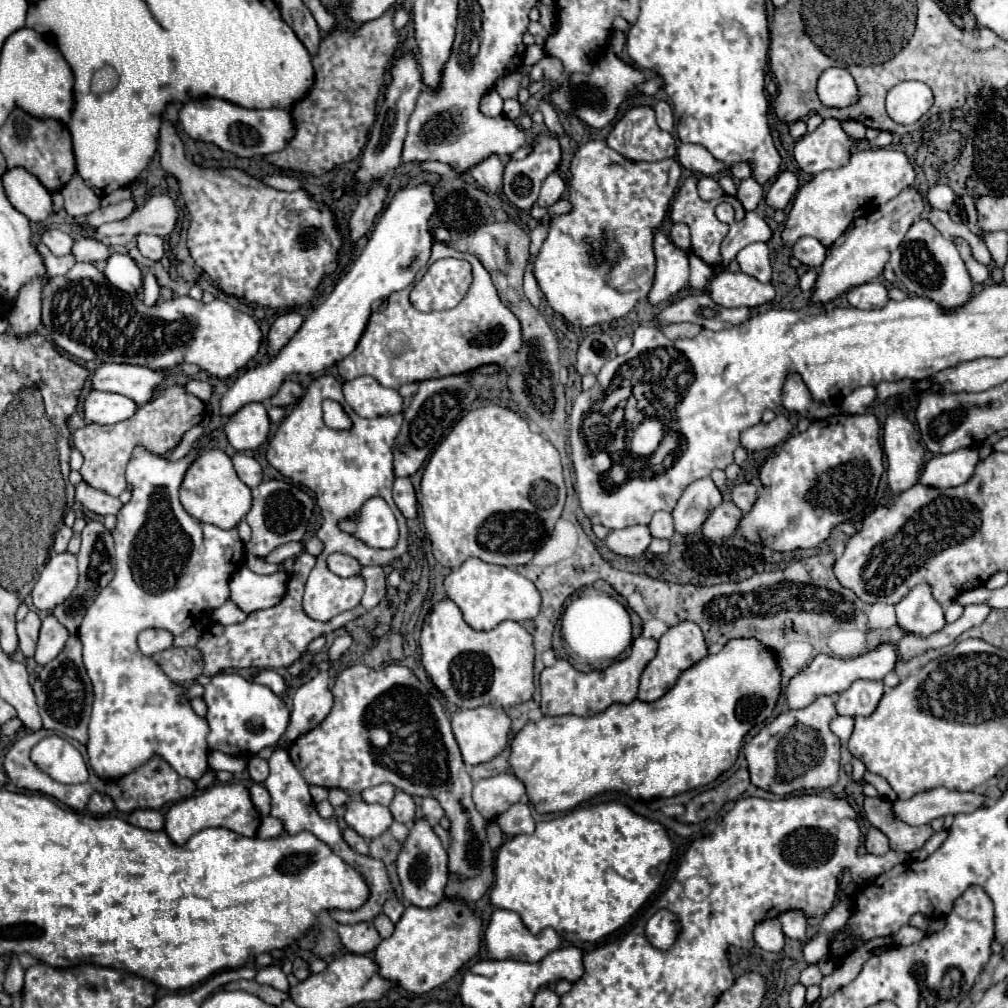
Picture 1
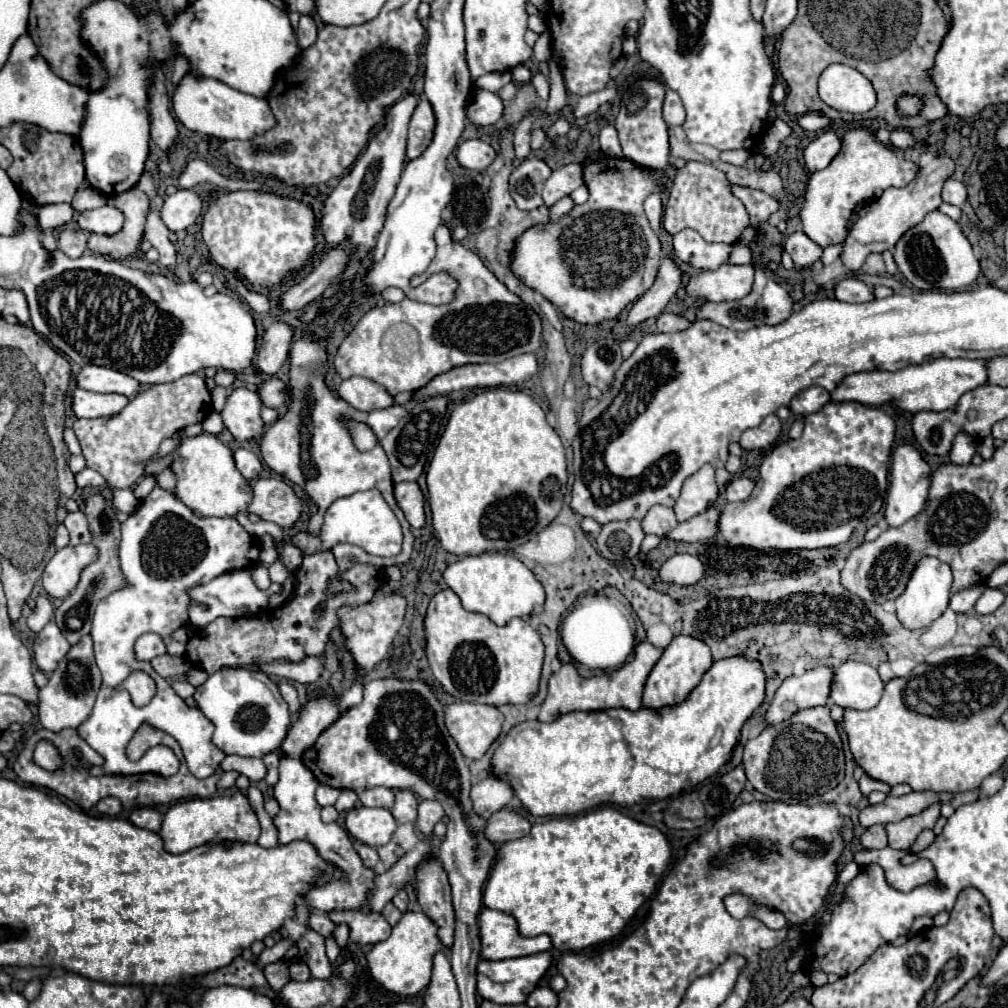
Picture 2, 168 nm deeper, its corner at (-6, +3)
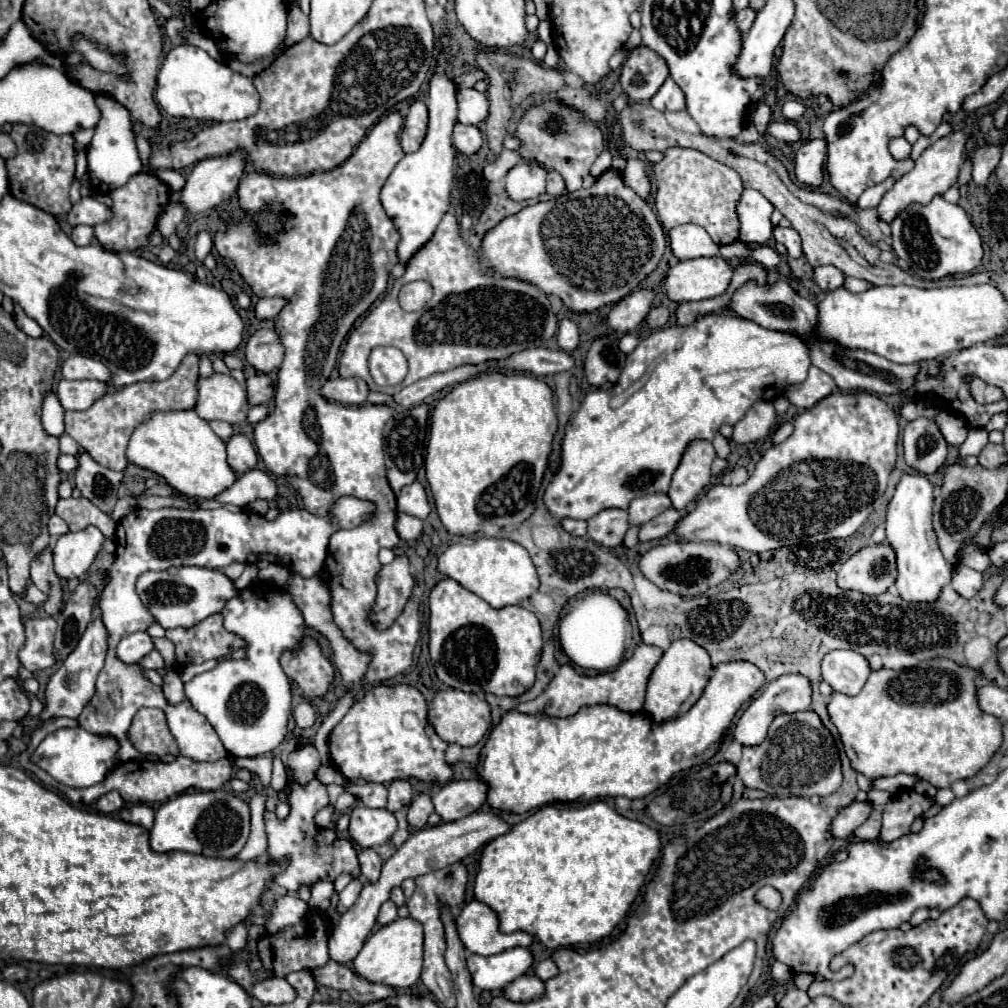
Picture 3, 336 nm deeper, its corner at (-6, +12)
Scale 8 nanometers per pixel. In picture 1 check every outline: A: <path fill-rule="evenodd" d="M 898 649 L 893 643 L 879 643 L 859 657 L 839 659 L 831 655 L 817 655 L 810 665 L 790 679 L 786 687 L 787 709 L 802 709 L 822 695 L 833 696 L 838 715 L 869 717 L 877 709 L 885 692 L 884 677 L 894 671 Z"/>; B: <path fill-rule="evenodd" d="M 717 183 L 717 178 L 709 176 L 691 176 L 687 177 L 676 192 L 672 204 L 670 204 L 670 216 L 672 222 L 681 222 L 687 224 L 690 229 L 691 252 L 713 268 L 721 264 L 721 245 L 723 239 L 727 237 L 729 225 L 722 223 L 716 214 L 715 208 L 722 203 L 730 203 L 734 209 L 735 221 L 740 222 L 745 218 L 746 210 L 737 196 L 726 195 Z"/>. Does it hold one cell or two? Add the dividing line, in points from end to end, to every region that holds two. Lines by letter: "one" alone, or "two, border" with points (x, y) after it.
A: two, border (881, 681), (859, 679), (833, 696)
B: two, border (698, 176), (696, 183), (697, 193), (704, 200), (710, 200), (724, 194)

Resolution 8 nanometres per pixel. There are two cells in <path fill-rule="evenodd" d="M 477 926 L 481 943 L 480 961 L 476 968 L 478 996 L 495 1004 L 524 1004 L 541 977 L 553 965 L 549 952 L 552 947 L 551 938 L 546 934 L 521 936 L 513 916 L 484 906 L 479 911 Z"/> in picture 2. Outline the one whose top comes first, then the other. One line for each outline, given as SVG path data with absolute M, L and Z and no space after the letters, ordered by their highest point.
M482 907L477 917L480 959L498 961L548 952L551 938L546 934L526 937L517 932L517 921L510 914Z
M539 952L531 956L508 958L507 960L491 961L480 959L476 968L476 988L478 996L495 1004L524 1004L527 996L536 988L541 977L544 976L553 958L550 952Z

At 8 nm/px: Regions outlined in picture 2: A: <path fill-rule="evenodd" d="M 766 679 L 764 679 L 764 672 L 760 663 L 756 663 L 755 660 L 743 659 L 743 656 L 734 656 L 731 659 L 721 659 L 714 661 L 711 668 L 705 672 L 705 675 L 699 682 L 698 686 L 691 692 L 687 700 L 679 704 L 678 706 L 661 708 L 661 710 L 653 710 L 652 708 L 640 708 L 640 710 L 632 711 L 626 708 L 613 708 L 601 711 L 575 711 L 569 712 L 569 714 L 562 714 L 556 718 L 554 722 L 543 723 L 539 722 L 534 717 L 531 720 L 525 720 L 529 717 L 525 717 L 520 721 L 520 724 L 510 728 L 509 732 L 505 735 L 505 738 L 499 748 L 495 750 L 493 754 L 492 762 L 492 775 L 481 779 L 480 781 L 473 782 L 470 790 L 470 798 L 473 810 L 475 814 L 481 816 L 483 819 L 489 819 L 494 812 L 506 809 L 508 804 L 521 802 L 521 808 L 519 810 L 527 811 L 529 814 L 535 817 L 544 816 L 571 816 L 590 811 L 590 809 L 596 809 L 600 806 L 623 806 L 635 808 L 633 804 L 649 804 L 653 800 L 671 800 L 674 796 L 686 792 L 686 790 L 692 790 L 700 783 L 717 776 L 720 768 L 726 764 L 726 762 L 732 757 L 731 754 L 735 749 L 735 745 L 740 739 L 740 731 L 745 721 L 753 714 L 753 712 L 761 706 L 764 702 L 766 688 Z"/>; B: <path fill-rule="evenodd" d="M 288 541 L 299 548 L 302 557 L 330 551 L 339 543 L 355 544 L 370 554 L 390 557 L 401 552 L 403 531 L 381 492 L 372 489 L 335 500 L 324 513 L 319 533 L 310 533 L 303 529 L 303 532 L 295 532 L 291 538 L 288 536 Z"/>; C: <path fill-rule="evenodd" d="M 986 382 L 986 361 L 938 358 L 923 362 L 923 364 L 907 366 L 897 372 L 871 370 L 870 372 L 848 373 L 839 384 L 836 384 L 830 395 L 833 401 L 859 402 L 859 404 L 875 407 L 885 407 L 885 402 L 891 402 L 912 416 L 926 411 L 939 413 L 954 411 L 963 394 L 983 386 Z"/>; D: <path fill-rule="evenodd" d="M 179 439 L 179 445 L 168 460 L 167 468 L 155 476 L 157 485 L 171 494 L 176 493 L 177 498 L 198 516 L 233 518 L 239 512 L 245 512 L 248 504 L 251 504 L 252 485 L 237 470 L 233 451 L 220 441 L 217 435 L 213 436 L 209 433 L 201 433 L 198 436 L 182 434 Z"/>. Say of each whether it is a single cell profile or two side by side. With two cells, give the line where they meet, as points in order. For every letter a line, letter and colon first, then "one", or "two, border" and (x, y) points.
A: two, border (492, 775), (499, 777), (510, 787), (515, 799)
B: one
C: one
D: two, border (168, 465), (175, 478), (176, 492)

